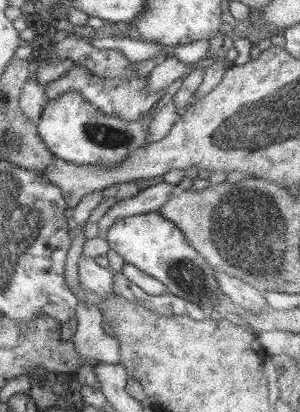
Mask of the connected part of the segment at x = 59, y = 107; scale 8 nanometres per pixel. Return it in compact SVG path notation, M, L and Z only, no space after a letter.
M63 93L47 102L36 124L37 137L43 140L53 156L75 165L116 164L129 152L147 145L144 137L153 114L149 110L135 121L121 121L111 117L82 98L79 93Z

